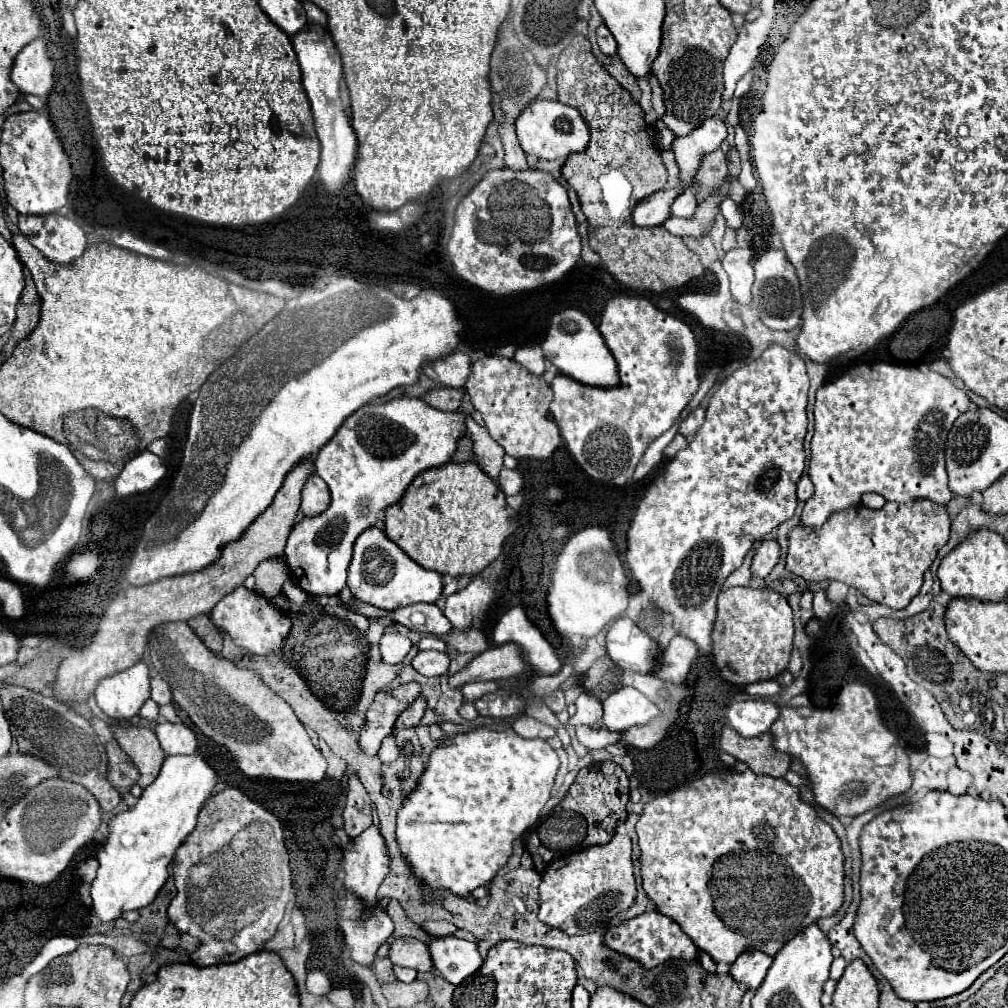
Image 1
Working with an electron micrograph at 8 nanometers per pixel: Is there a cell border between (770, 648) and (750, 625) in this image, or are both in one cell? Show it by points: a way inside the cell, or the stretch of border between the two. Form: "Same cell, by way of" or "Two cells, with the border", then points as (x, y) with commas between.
Same cell, by way of (765, 632)

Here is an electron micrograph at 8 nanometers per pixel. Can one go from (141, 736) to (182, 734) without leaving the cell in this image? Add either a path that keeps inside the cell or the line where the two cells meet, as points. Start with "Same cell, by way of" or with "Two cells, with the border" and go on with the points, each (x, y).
Two cells, with the border (153, 727), (155, 730), (155, 734), (157, 735), (158, 741), (160, 742), (160, 747), (167, 756)

